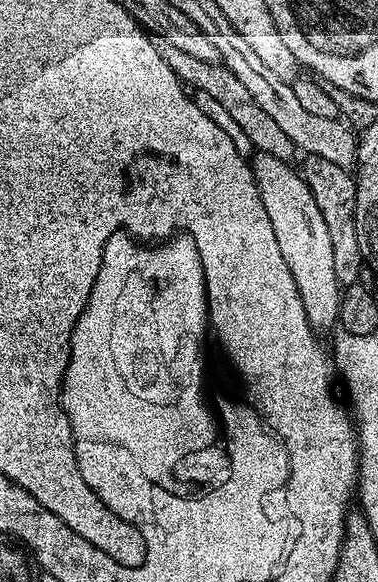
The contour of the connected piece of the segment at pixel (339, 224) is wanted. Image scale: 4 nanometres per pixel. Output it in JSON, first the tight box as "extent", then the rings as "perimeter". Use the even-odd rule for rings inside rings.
{"extent":[303,156,361,287],"perimeter":[[[306,156],[303,176],[315,203],[319,203],[319,212],[323,214],[323,223],[327,223],[327,232],[331,235],[331,252],[335,255],[335,279],[344,287],[361,281],[361,256],[359,239],[355,239],[355,191],[357,183],[349,169],[331,163],[331,159]]]}

